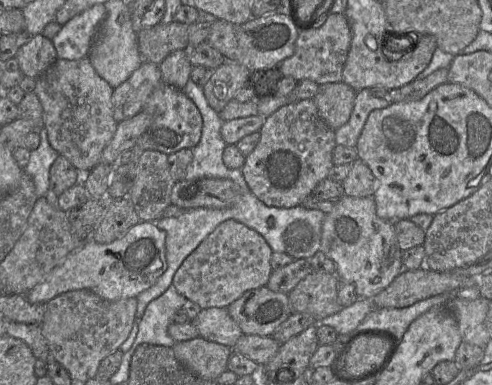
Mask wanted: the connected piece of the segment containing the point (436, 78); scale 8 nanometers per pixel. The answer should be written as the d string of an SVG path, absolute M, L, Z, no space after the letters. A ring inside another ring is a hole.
M448 68L438 69L422 79L416 79L400 88L389 90L387 100L391 103L417 101L430 91L448 82Z

